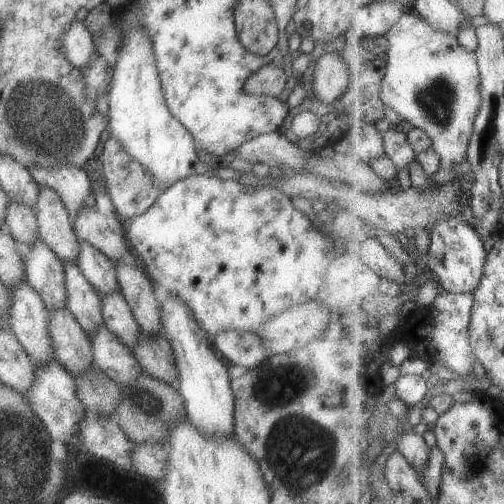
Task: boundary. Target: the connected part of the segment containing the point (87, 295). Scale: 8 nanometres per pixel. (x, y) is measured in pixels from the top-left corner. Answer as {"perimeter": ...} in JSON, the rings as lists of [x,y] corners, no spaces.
{"perimeter":[[[63,262],[63,265],[67,290],[66,307],[76,317],[80,326],[90,335],[95,332],[95,329],[102,327],[105,322],[102,314],[101,296],[86,280],[75,262]]]}

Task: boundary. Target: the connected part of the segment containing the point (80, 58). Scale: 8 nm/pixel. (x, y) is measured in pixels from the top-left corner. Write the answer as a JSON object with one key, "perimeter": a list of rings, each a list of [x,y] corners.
{"perimeter":[[[75,20],[64,33],[63,46],[66,58],[76,68],[87,69],[99,57],[97,44],[93,36],[84,27],[82,21]]]}

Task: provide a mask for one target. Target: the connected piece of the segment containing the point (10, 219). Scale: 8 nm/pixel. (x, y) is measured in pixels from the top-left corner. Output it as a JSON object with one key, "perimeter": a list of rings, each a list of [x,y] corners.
{"perimeter":[[[10,201],[5,222],[5,228],[10,231],[21,249],[26,245],[32,246],[41,240],[41,236],[38,234],[35,212],[28,205],[18,205]]]}

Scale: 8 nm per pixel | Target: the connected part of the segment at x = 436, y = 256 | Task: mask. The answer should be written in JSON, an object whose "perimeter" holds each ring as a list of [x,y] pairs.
{"perimeter":[[[465,211],[465,215],[442,220],[432,230],[427,264],[450,293],[475,293],[484,278],[489,252],[486,252],[484,238],[467,222],[469,214],[469,211]]]}

